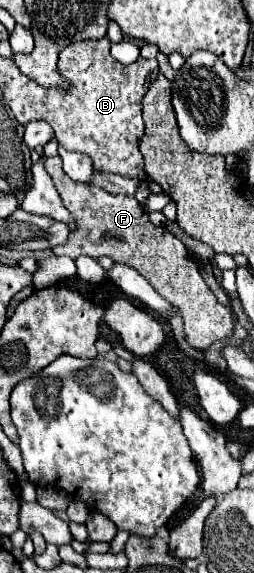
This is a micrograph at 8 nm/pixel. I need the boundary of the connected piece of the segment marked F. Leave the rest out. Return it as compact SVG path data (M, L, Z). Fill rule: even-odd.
M46 158L44 168L54 180L54 186L62 198L62 204L74 214L76 222L80 224L78 230L70 232L68 242L64 246L52 248L56 256L70 256L76 260L78 256L86 254L92 258L110 256L114 262L132 266L138 270L140 276L144 276L150 286L164 296L168 302L172 302L180 312L184 312L186 318L186 332L190 334L188 342L196 348L206 350L214 342L232 336L234 330L234 316L226 306L222 306L216 296L206 286L196 258L188 258L186 246L168 230L158 228L150 222L148 212L140 206L140 202L134 196L114 196L106 190L94 186L94 184L78 184L72 182L60 164L60 158ZM170 254L184 254L184 256L170 256Z

